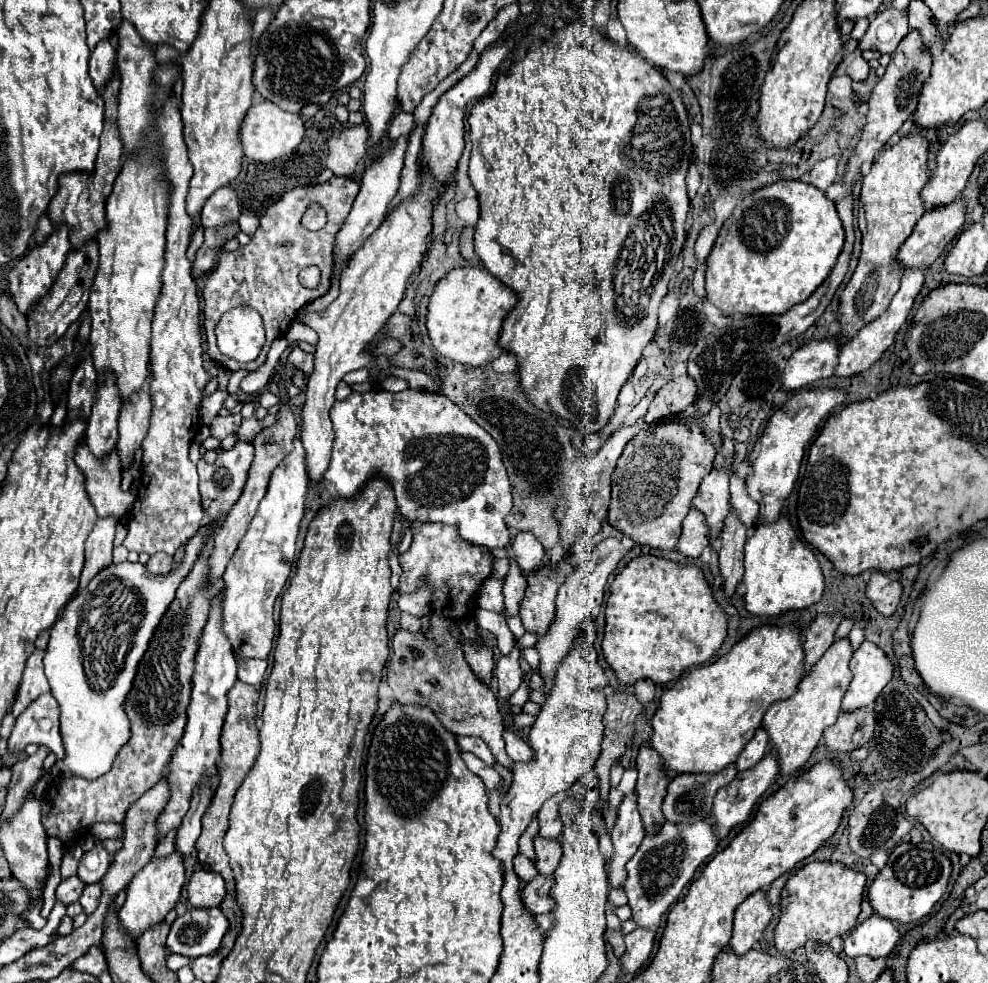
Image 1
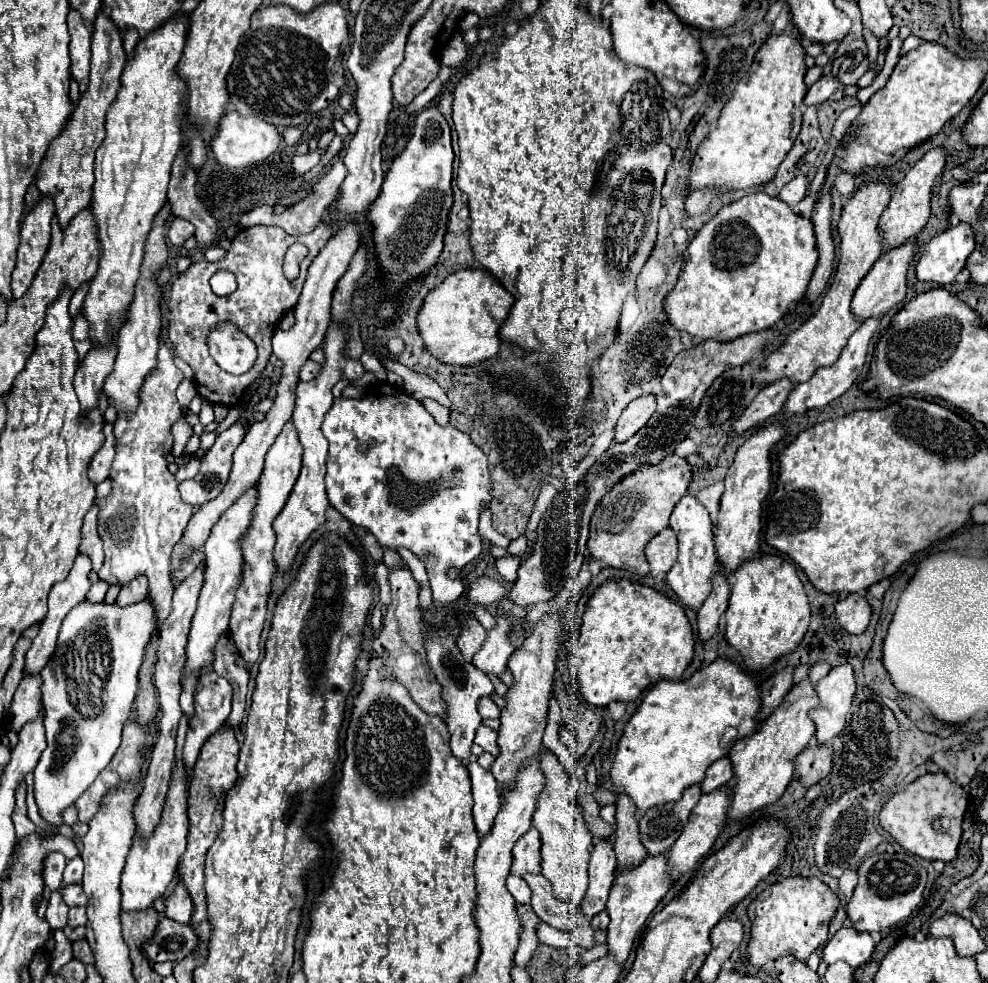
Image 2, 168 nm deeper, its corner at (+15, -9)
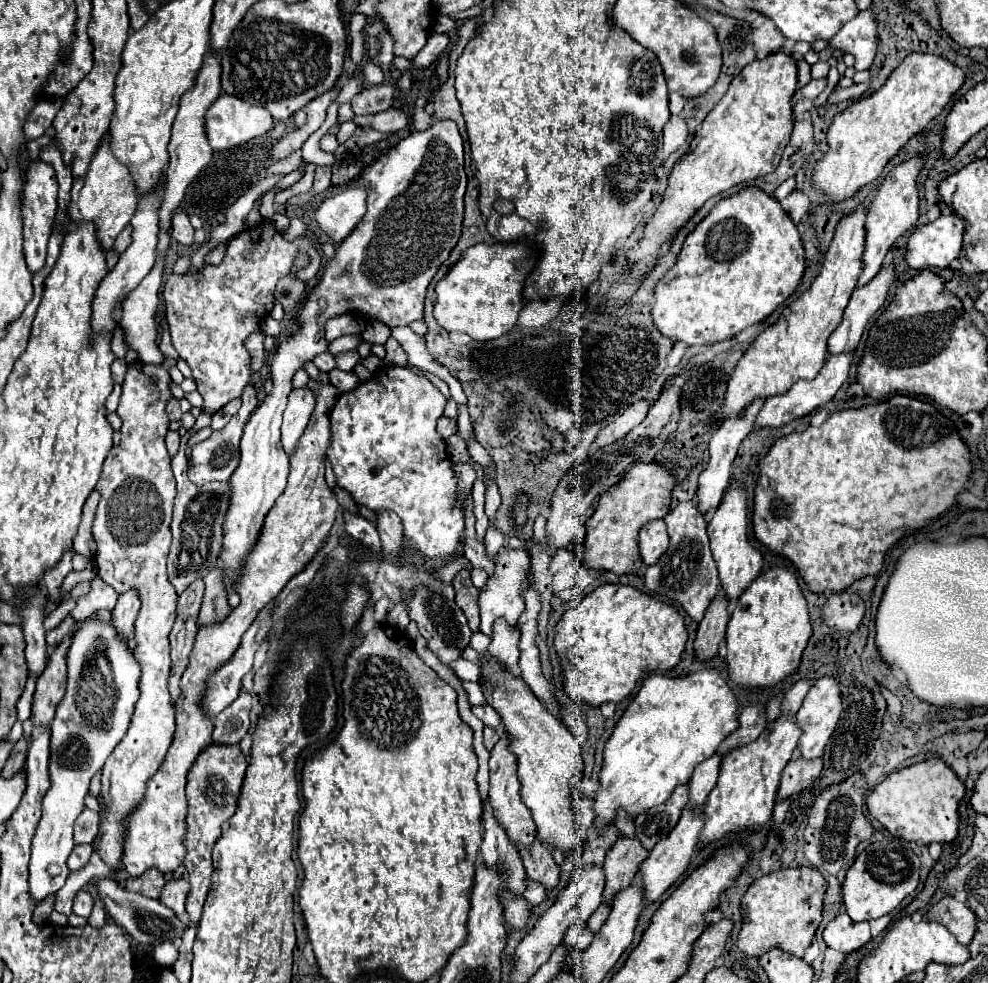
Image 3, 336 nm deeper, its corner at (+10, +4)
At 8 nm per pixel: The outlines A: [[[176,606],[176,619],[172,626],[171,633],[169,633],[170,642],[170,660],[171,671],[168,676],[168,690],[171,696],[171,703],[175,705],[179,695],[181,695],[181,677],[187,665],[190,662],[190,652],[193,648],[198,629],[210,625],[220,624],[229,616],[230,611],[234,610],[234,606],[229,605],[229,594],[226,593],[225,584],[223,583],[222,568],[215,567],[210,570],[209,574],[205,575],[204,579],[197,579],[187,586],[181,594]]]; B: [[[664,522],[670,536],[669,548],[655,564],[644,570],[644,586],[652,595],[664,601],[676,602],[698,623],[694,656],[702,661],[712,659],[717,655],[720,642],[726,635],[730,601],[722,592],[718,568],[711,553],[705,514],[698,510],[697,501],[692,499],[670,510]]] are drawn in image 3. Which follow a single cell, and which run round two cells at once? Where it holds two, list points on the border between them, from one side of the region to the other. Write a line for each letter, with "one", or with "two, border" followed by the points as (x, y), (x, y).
A: two, border (204, 579), (205, 587), (197, 617), (197, 625), (199, 627)
B: two, border (721, 592), (705, 608), (702, 618), (698, 623)

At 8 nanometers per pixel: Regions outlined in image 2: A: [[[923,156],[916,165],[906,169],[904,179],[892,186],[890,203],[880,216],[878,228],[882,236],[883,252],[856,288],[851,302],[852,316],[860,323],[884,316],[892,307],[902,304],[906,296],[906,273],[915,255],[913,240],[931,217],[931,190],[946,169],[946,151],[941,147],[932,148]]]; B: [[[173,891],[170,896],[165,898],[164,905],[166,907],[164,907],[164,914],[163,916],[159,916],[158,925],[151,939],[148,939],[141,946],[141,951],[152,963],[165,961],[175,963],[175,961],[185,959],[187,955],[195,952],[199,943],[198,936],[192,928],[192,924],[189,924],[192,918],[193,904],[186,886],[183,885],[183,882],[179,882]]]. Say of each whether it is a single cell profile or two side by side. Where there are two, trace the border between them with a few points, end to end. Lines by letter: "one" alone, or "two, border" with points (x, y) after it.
A: two, border (912, 240), (904, 242), (881, 255)
B: two, border (163, 916), (165, 915), (178, 922), (188, 924)

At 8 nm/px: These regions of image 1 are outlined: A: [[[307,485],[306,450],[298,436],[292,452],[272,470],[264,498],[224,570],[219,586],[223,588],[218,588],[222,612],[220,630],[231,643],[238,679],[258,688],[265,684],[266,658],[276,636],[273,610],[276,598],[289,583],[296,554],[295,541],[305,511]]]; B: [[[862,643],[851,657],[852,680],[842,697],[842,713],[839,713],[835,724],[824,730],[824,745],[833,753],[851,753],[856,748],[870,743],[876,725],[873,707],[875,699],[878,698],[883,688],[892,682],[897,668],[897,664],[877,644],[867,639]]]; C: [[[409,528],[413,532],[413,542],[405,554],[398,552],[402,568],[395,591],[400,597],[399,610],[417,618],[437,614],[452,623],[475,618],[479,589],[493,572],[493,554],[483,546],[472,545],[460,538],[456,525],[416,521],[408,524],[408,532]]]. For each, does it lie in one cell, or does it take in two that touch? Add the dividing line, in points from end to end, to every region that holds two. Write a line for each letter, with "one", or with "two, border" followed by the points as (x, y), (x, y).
A: two, border (265, 659), (250, 657), (237, 662)
B: two, border (872, 706), (852, 709), (849, 712), (842, 713)
C: two, border (399, 596), (426, 586), (430, 590), (430, 612)

